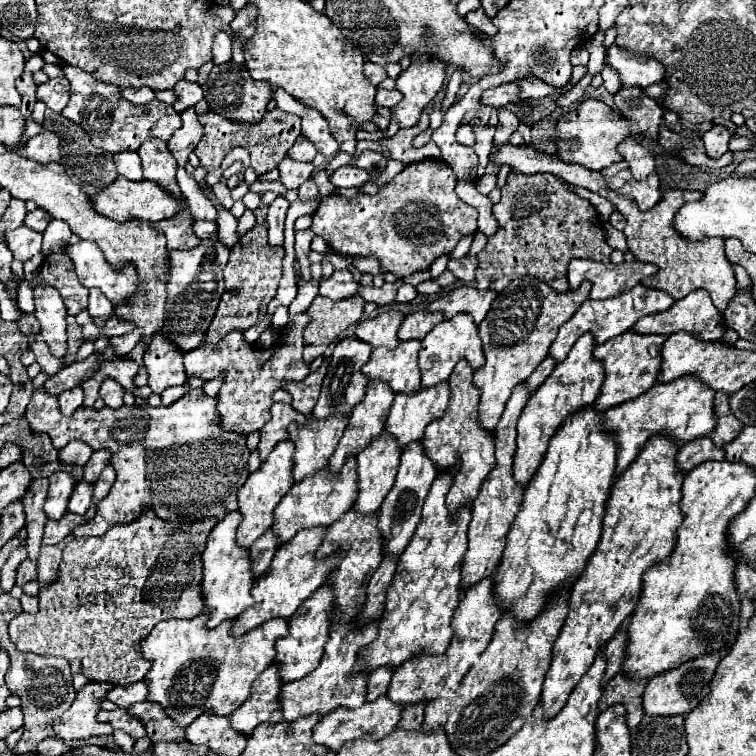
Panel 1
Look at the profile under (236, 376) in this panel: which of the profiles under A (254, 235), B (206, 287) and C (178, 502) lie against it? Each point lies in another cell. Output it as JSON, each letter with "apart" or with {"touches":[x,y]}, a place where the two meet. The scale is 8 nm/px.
{"A":{"touches":[222,337]},"B":{"touches":[193,348]},"C":{"touches":[220,420]}}

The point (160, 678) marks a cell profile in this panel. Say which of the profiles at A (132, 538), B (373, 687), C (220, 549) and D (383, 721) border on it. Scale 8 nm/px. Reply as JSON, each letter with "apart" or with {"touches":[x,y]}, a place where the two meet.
{"A":{"touches":[144,658]},"B":"apart","C":{"touches":[219,624]},"D":"apart"}

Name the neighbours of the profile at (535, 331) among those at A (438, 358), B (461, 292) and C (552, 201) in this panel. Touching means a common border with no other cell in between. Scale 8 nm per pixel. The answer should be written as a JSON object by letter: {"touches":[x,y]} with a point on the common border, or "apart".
{"A":{"touches":[481,347]},"B":{"touches":[489,308]},"C":{"touches":[535,277]}}

